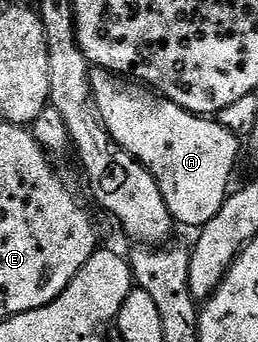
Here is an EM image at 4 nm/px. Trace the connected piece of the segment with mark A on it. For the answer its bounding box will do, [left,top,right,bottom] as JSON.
[90,70,238,229]

